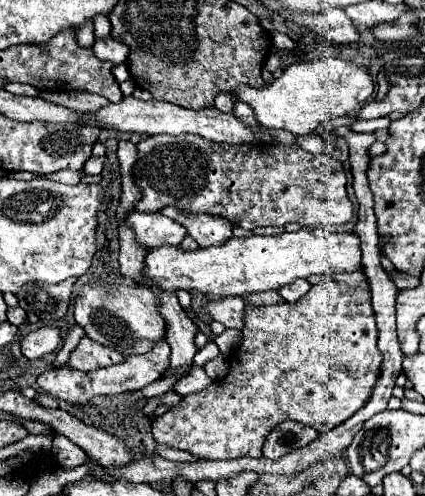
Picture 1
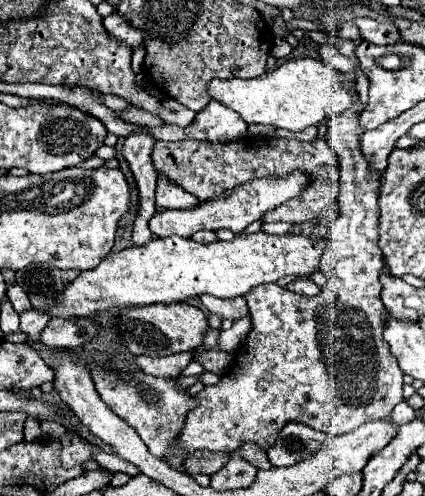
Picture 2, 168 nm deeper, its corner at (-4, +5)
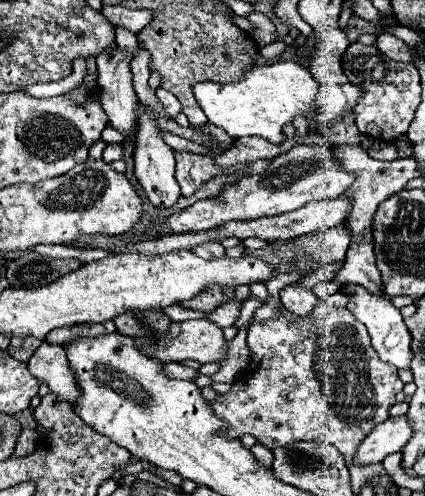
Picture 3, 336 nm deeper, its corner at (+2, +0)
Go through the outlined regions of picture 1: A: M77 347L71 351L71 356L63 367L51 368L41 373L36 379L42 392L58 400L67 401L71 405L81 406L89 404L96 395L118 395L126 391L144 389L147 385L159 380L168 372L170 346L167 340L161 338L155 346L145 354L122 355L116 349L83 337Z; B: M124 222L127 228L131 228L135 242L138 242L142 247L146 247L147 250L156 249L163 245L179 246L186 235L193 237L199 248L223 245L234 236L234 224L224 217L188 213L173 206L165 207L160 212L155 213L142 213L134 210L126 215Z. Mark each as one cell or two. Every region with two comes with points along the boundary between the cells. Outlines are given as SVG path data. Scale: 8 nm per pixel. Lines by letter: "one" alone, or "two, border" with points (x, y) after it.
A: two, border (124, 356), (117, 363), (86, 371), (65, 366)
B: two, border (160, 211), (164, 216), (178, 222), (187, 234)

